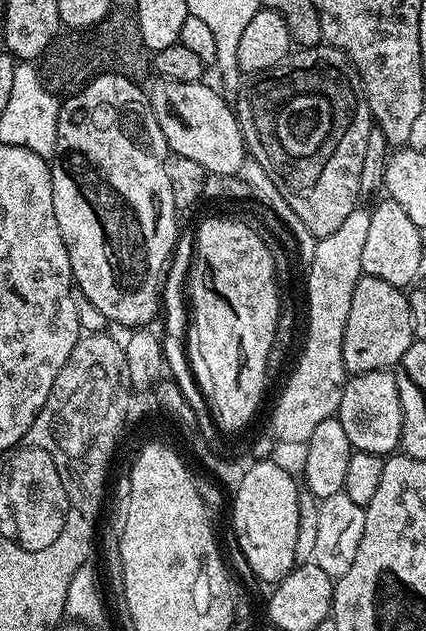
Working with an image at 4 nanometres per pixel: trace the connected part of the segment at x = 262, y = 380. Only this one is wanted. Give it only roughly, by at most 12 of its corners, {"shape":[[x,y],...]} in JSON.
{"shape":[[196,227],[186,350],[214,416],[262,403],[278,328],[270,247]]}

